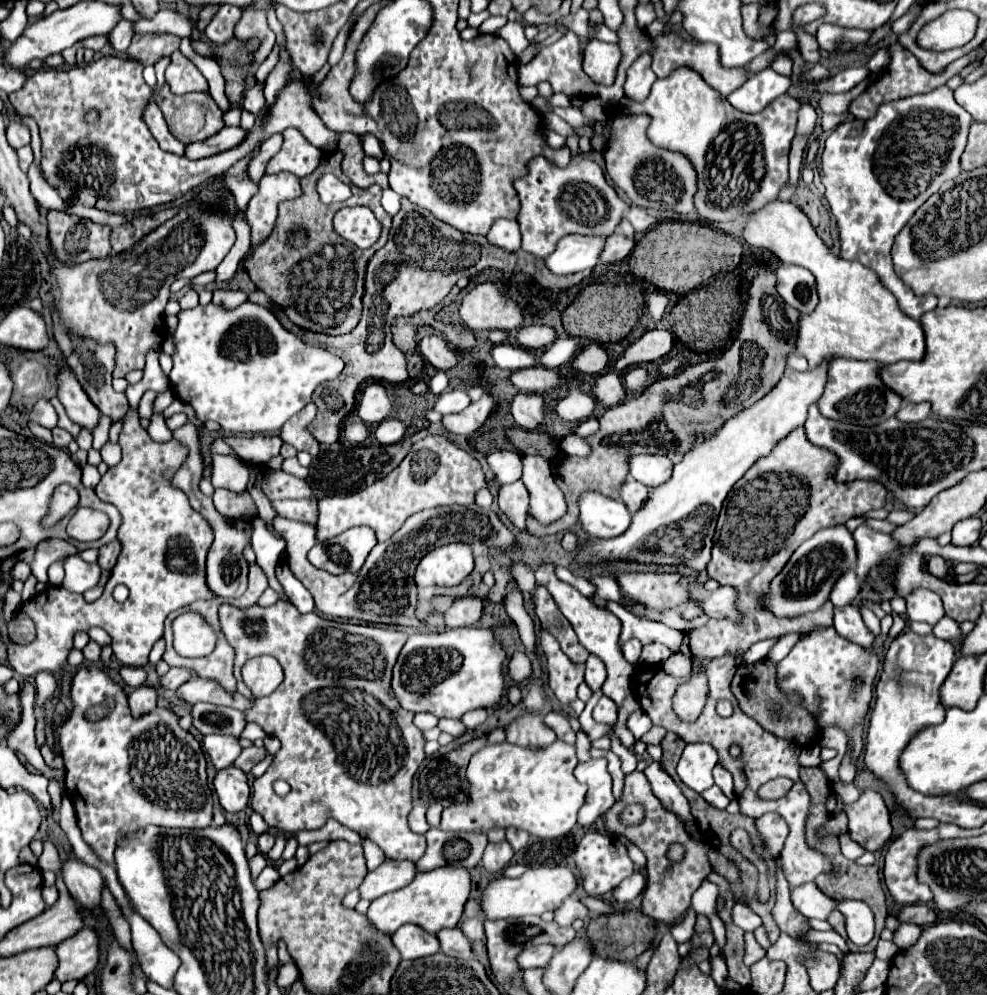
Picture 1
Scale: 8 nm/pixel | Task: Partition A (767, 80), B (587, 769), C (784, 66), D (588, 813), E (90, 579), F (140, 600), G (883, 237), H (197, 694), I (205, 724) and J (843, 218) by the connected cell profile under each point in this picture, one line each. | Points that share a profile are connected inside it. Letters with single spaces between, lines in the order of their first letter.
A
B D
C
E
F
G J
H
I

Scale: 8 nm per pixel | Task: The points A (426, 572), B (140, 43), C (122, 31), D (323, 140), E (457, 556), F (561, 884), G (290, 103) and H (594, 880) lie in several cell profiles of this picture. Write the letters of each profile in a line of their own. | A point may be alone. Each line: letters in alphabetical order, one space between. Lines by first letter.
A E
B
C
D G
F
H

